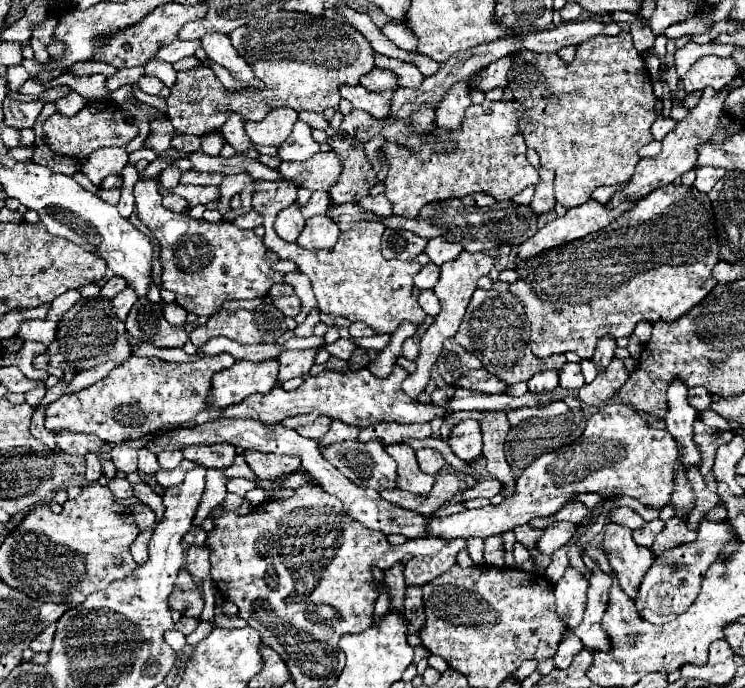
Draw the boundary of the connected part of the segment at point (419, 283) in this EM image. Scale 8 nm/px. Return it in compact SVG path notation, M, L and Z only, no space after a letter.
M426 264L414 278L414 286L416 288L434 288L434 284L438 282L440 276L440 268L436 264Z

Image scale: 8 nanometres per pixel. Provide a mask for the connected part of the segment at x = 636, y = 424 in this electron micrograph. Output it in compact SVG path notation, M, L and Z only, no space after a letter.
M626 404L602 406L586 424L582 436L554 452L542 454L520 476L516 494L496 506L464 510L448 518L428 520L430 536L444 540L502 534L520 524L528 524L536 516L552 516L578 492L596 492L602 498L632 496L644 506L662 508L670 502L674 490L672 470L678 456L674 438L666 430L648 428L642 416Z

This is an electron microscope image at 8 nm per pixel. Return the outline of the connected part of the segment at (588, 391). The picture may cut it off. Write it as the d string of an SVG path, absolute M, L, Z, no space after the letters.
M614 358L608 364L608 370L598 372L598 376L594 378L594 382L584 384L578 390L578 398L588 404L588 406L600 406L602 402L606 402L612 394L616 394L620 390L620 386L628 380L628 370L624 368L622 360Z

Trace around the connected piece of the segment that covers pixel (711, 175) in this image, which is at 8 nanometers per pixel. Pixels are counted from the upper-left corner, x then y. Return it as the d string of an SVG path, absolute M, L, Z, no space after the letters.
M706 166L706 168L696 168L696 182L694 182L694 188L698 192L710 192L714 188L714 184L726 174L726 170L722 168L712 168L712 166Z

